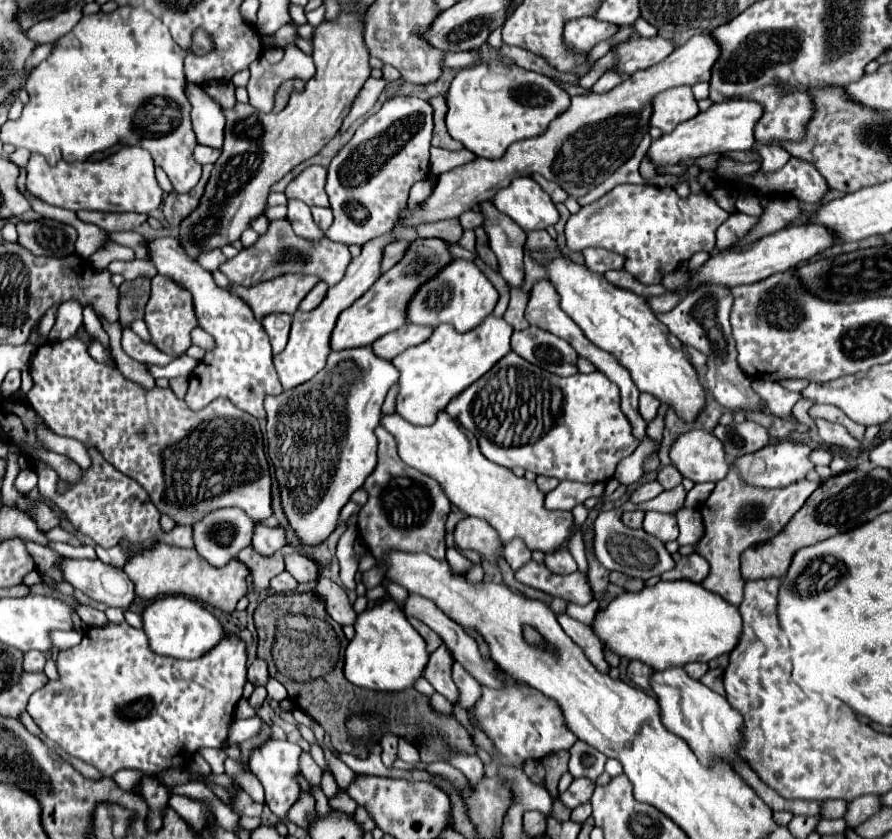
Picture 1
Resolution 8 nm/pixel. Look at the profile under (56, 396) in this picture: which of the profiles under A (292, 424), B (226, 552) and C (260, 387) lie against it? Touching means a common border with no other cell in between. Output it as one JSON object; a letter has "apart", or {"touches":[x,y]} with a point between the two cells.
{"A":{"touches":[269,464]},"B":{"touches":[227,507]},"C":{"touches":[223,398]}}

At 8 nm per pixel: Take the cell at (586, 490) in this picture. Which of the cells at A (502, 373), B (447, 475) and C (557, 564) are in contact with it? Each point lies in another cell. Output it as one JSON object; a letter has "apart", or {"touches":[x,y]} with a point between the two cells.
{"A":{"touches":[582,482]},"B":{"touches":[551,509]},"C":"apart"}

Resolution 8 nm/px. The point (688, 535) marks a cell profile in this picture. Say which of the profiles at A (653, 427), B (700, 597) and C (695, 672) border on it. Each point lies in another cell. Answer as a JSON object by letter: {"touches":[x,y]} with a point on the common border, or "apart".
{"A":"apart","B":"apart","C":"apart"}

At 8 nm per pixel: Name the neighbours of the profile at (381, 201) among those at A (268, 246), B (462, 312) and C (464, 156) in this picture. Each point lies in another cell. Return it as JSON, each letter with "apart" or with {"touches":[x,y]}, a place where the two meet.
{"A":{"touches":[335,241]},"B":"apart","C":{"touches":[430,162]}}

